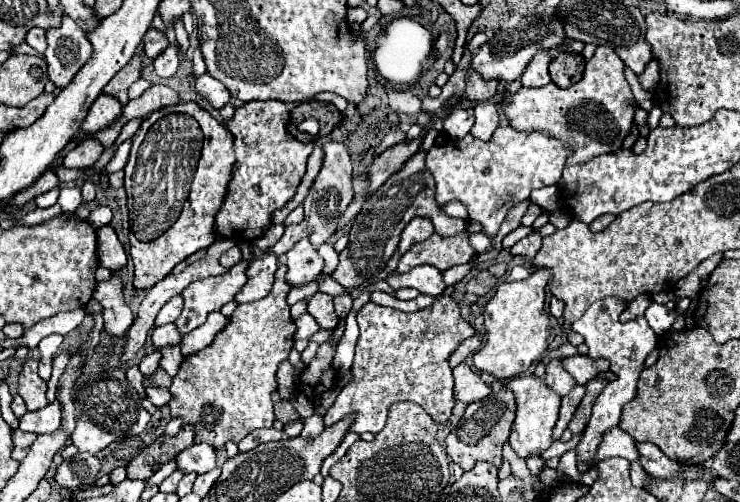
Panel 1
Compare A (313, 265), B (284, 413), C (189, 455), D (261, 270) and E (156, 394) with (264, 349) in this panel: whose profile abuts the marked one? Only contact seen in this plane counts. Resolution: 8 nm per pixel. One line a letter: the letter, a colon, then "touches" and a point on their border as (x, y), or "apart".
A: touches (285, 274)
B: touches (273, 412)
C: touches (207, 443)
D: touches (270, 289)
E: touches (169, 395)

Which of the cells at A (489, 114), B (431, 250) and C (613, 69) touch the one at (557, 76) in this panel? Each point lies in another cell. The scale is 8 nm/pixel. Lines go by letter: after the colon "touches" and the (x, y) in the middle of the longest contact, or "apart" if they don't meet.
A: apart
B: apart
C: touches (571, 84)

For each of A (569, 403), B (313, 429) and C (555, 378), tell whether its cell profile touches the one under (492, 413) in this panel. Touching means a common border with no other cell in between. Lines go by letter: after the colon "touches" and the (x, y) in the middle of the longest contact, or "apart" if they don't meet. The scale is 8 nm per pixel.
A: apart
B: apart
C: apart

